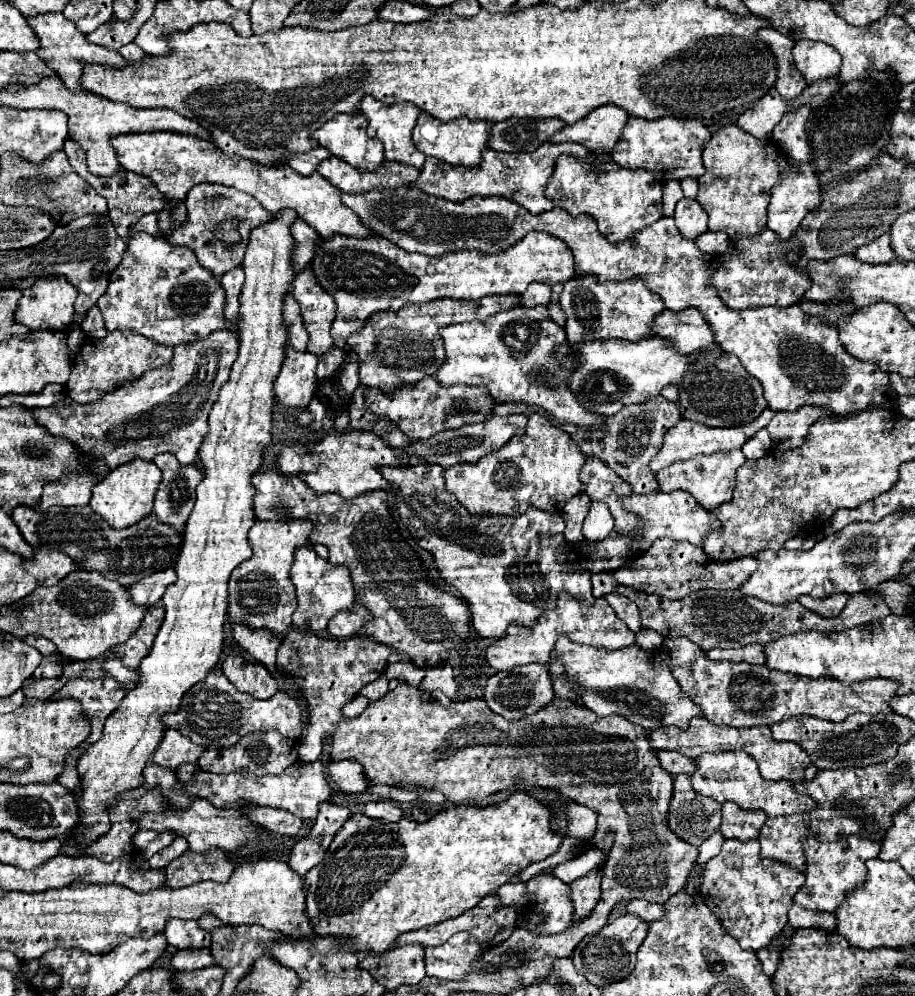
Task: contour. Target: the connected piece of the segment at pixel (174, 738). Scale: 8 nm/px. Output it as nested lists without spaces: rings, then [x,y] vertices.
[[[167,728],[163,732],[163,740],[159,742],[157,750],[153,752],[151,760],[155,764],[161,764],[161,766],[169,766],[169,768],[177,768],[179,764],[185,764],[185,762],[191,762],[191,764],[197,764],[197,758],[201,756],[205,748],[203,746],[197,746],[193,744],[189,738],[185,738],[181,732],[173,730],[173,728]]]

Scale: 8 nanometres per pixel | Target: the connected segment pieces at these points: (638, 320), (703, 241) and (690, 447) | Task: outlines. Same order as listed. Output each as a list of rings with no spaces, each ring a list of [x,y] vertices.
[[[597,276],[571,278],[569,282],[565,282],[561,294],[561,306],[567,316],[565,332],[571,344],[579,344],[595,338],[603,338],[603,340],[623,338],[629,342],[649,338],[653,336],[651,332],[653,320],[657,318],[657,314],[665,310],[665,304],[661,304],[661,296],[649,292],[649,288],[641,284],[641,276],[637,280],[625,280],[621,284],[613,284],[613,282],[601,284]]]
[[[705,232],[695,240],[697,248],[709,254],[723,254],[729,246],[729,236],[725,232]]]
[[[769,408],[763,410],[763,414],[757,420],[753,420],[751,424],[739,426],[739,428],[709,428],[705,424],[697,424],[697,422],[689,422],[689,420],[681,418],[673,428],[667,430],[661,452],[651,460],[651,472],[659,472],[667,464],[673,464],[677,460],[689,460],[697,454],[713,454],[717,450],[727,452],[727,450],[733,450],[733,448],[741,448],[757,430],[765,428],[771,418],[773,418],[773,410],[769,410]]]

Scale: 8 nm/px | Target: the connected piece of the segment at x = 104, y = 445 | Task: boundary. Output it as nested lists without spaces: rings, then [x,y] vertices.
[[[213,332],[205,340],[175,346],[169,364],[145,372],[139,380],[125,382],[115,392],[97,400],[97,404],[79,404],[65,396],[63,402],[49,408],[33,408],[33,416],[51,434],[75,442],[83,454],[101,456],[109,468],[135,458],[153,460],[161,452],[177,456],[181,464],[195,464],[209,432],[207,414],[217,400],[221,384],[229,380],[237,348],[235,332]]]

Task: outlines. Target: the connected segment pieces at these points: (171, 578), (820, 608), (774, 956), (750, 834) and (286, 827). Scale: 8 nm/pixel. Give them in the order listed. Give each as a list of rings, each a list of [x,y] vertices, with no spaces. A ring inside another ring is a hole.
[[[165,568],[161,572],[155,572],[153,576],[145,576],[143,580],[129,586],[131,600],[141,606],[153,606],[163,598],[163,592],[169,584],[177,580],[175,568]]]
[[[837,594],[833,598],[823,598],[823,600],[815,600],[815,598],[809,598],[809,596],[799,596],[797,600],[811,612],[819,614],[819,616],[825,616],[825,618],[833,618],[833,616],[839,616],[845,602],[847,602],[847,594]]]
[[[779,934],[771,940],[769,946],[757,950],[757,958],[763,964],[763,970],[767,976],[773,976],[773,972],[777,970],[779,962],[781,962],[781,952],[783,952],[783,942],[785,942],[785,934]]]
[[[725,802],[721,834],[725,838],[739,838],[743,842],[749,842],[759,836],[759,830],[765,824],[765,820],[765,812],[745,812],[743,808],[737,808],[737,804]]]
[[[257,806],[251,810],[251,820],[279,836],[297,836],[303,826],[303,820],[299,816],[295,816],[293,812],[285,812],[283,808]]]

